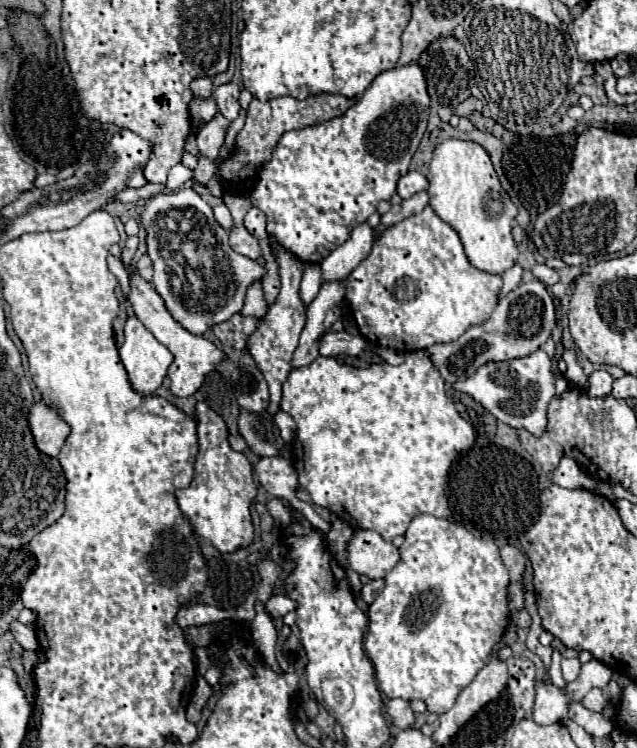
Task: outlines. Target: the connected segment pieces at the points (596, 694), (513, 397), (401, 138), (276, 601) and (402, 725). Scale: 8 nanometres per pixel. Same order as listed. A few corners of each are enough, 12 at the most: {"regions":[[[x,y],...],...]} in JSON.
{"regions":[[[600,689],[584,695],[582,705],[590,711],[600,711],[606,699]],[[552,359],[484,365],[454,389],[508,427],[542,437]],[[424,69],[284,133],[252,205],[320,263],[396,193],[426,131]],[[272,595],[266,611],[272,619],[296,609],[296,601]],[[404,699],[388,701],[388,715],[396,729],[410,729],[416,715]]]}

